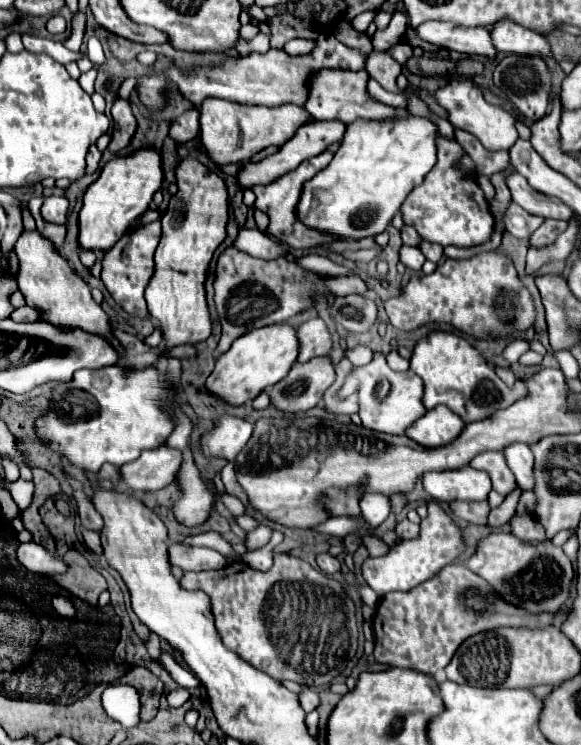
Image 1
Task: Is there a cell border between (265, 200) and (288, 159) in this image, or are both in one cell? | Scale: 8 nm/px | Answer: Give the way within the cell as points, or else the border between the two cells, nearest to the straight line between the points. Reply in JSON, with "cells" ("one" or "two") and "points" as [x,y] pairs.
{"cells":"two","points":[[252,189],[259,185],[270,184],[271,181],[283,176],[286,172],[291,172],[298,168],[303,161],[312,159],[327,149]]}

